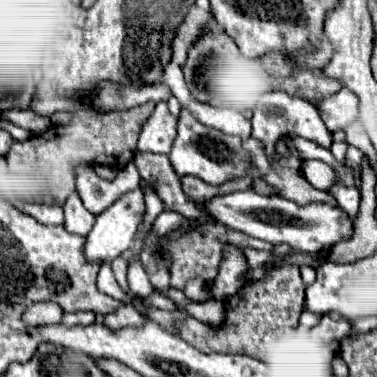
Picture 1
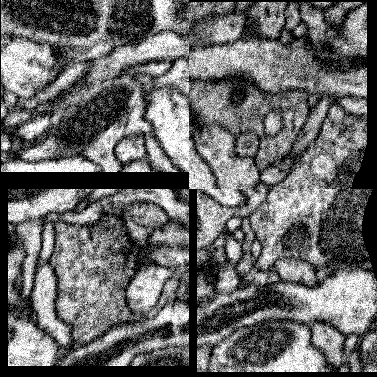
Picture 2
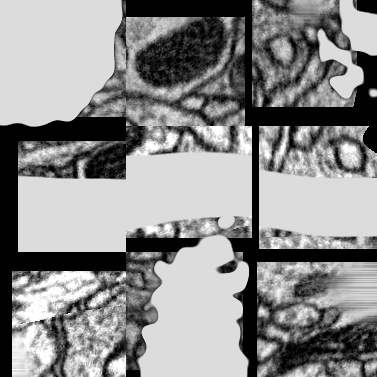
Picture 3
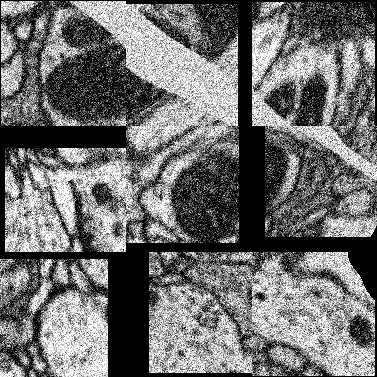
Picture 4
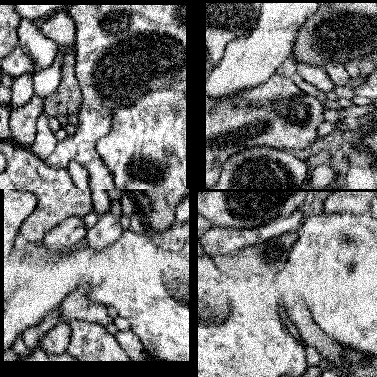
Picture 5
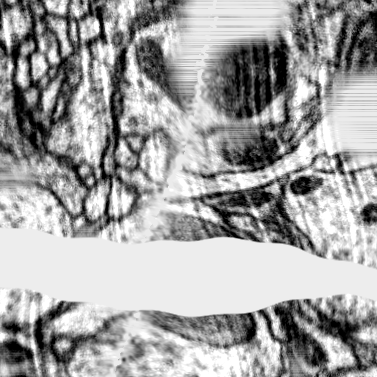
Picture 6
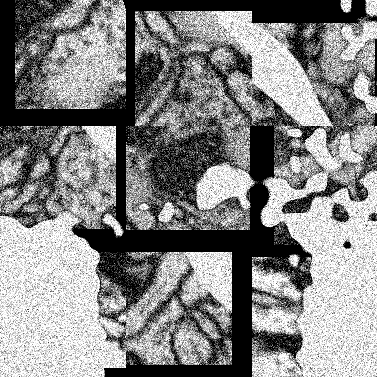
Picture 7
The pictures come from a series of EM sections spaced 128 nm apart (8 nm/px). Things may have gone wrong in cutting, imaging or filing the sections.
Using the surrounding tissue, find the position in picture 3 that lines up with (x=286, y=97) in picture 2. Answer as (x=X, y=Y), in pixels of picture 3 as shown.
(x=289, y=33)

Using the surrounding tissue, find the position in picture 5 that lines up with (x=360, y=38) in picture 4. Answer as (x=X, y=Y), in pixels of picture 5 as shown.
(x=336, y=83)

